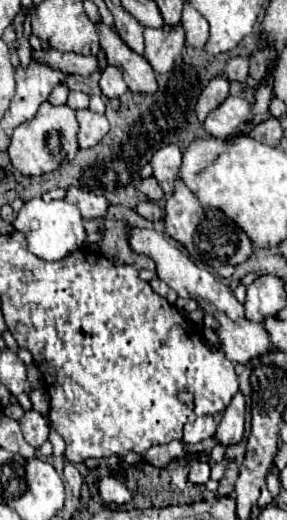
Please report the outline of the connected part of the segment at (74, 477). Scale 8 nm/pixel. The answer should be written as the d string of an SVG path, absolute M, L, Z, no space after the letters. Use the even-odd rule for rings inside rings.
M69 463L64 467L63 477L64 480L71 486L73 495L79 498L84 479L74 464Z

